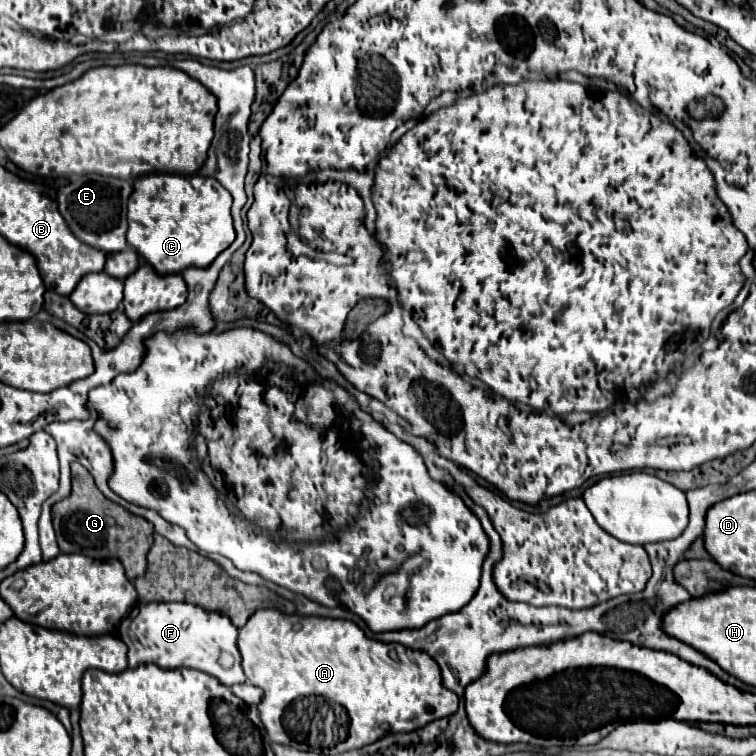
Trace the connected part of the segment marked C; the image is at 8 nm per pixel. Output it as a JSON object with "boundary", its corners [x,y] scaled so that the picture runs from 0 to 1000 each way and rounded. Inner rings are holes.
{"boundary":[[[200,229],[181,234],[168,269],[168,292],[168,321],[213,364],[239,361],[247,353],[274,353],[311,316],[306,258],[287,237],[266,231]]]}

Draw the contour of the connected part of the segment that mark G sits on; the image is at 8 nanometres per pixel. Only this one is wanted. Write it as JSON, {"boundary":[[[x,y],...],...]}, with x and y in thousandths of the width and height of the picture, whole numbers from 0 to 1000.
{"boundary":[[[94,612],[94,655],[67,671],[67,687],[83,731],[110,731],[123,739],[157,739],[165,761],[176,769],[194,755],[194,731],[202,721],[202,697],[194,687],[171,679],[155,665],[144,663],[120,634],[120,626],[107,612]]]}

